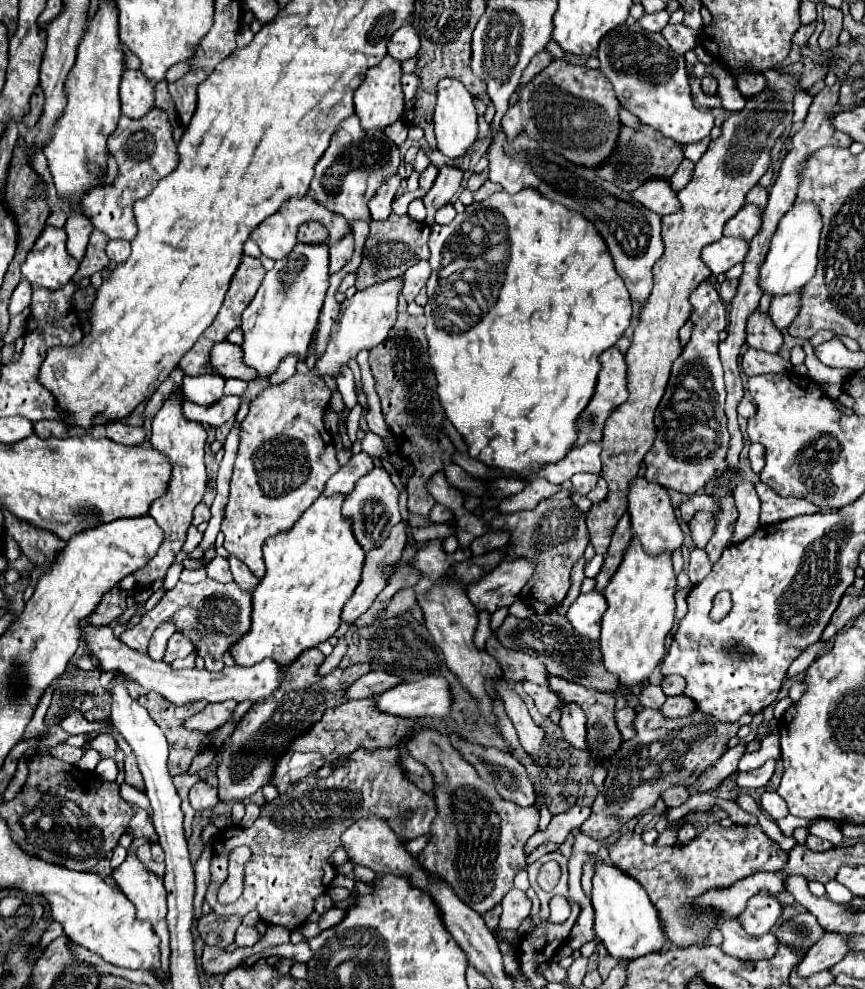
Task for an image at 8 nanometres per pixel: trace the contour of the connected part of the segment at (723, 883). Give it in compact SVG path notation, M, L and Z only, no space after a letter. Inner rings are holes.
M718 823L706 827L696 839L690 843L670 847L646 845L640 835L628 831L610 847L610 861L614 867L622 869L626 875L634 877L650 895L650 901L656 905L660 913L660 921L672 945L676 947L692 947L708 941L712 929L720 929L722 921L710 907L698 907L696 899L710 889L724 889L734 885L752 873L758 871L774 871L778 873L786 861L788 853L784 853L778 843L774 843L760 825L740 827L732 825L724 829Z

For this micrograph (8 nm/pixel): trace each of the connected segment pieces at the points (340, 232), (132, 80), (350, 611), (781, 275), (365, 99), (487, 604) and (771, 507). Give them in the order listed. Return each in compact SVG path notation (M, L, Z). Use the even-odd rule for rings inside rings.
M306 195L306 197L296 197L296 199L286 201L286 205L282 205L282 209L280 209L278 213L270 215L268 219L264 219L264 221L254 229L254 233L252 233L250 237L256 241L256 245L260 247L262 255L266 255L266 257L278 261L278 259L286 257L286 253L292 251L292 247L298 243L298 241L296 241L296 231L298 231L298 227L300 227L302 223L308 223L308 221L321 222L328 230L329 241L339 241L346 235L346 231L348 231L348 227L350 227L350 223L348 223L344 217L338 217L338 213L334 213L322 207L322 205L318 205L318 201L314 201L312 197Z
M124 71L120 83L122 113L130 119L146 115L154 107L154 85L142 71Z
M398 523L392 527L390 537L382 543L380 549L372 549L370 553L366 553L362 581L342 611L344 623L354 623L362 613L366 613L378 593L388 585L386 573L390 573L390 569L394 569L394 565L400 561L404 543L406 523Z
M796 203L792 205L792 209L786 211L786 215L778 223L778 229L770 241L768 257L760 269L760 287L764 293L768 291L772 293L772 297L786 295L796 289L802 289L814 277L818 263L820 231L822 219L814 203Z
M386 55L384 61L380 61L376 67L368 69L364 83L354 93L354 109L356 109L356 115L358 115L360 125L362 125L364 131L384 129L384 127L392 125L402 115L402 111L404 111L404 95L402 95L400 77L402 77L400 63L394 61L390 55Z
M502 561L494 571L486 573L476 583L470 583L466 591L476 611L494 613L500 607L510 607L518 599L520 589L532 573L534 565L530 561Z
M756 483L756 493L762 501L760 525L770 525L770 523L776 523L776 521L784 521L788 517L818 513L818 505L814 505L806 499L780 497L768 485L762 485L762 483Z

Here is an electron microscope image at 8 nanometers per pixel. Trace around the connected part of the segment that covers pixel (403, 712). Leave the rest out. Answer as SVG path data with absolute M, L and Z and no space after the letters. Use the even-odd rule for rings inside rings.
M430 675L422 681L404 683L378 695L376 705L384 713L400 717L444 719L452 707L450 683L444 677Z

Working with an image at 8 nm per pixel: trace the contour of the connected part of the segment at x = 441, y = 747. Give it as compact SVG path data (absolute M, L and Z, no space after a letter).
M418 729L404 747L434 777L436 819L430 827L430 841L418 853L424 869L444 879L454 893L484 915L498 905L512 889L512 879L526 867L524 843L538 831L538 811L534 807L518 807L498 795L494 785L482 781L476 769L462 759L450 745L450 739L434 729Z

